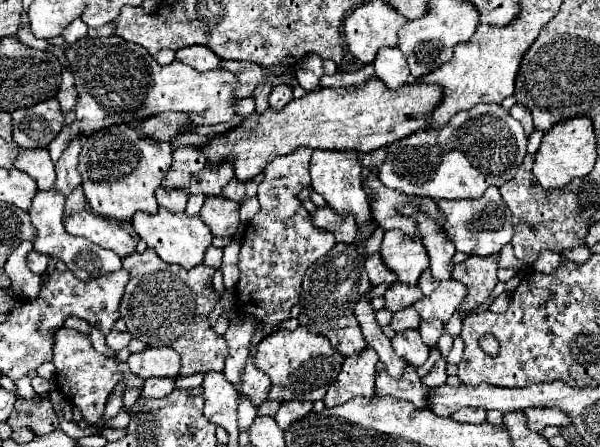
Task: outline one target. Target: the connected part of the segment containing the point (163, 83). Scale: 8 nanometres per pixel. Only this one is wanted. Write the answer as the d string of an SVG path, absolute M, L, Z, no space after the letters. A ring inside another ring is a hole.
M111 36L111 38L81 38L79 42L75 42L73 46L67 46L67 60L71 66L71 72L75 76L75 86L77 86L77 118L75 122L67 128L69 138L65 142L61 142L59 138L55 138L49 142L47 150L51 152L51 160L57 162L61 152L69 146L69 140L73 140L75 136L79 136L79 130L87 136L93 134L95 130L99 130L101 126L105 126L105 122L115 118L115 124L119 122L127 122L127 120L143 120L149 118L153 114L159 112L179 112L185 114L187 120L191 124L221 124L221 122L229 122L237 112L235 112L235 104L239 102L235 90L237 90L237 74L231 74L229 70L209 70L209 72L197 72L191 66L183 64L183 62L173 62L171 66L159 66L157 60L143 48L137 46L133 42L125 42L119 36Z

